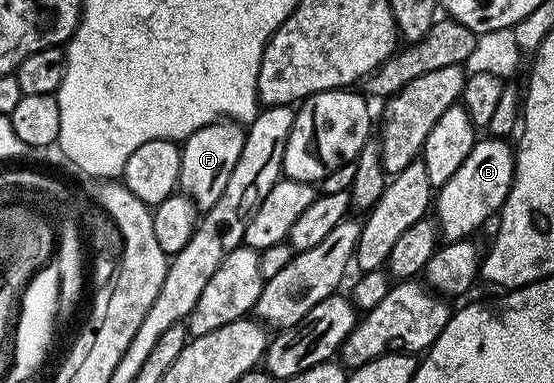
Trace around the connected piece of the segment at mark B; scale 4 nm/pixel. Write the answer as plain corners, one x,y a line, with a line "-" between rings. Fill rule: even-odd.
492,136
482,137
467,152
467,160
459,164
455,176
439,187
435,194
435,221
445,242
458,242
473,233
500,211
513,186
515,150
508,141

